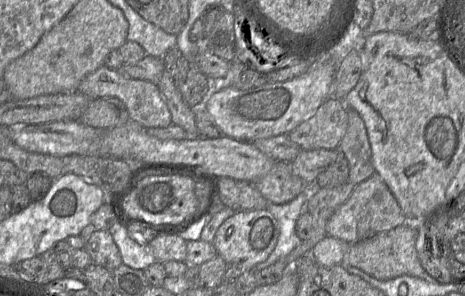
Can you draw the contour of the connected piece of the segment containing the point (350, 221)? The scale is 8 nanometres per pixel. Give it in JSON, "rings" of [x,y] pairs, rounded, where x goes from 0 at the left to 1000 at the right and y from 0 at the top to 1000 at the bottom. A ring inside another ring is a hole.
{"rings":[[[804,588],[774,618],[744,682],[708,736],[701,757],[701,791],[761,824],[875,750],[880,750],[875,733],[834,628],[813,591]]]}

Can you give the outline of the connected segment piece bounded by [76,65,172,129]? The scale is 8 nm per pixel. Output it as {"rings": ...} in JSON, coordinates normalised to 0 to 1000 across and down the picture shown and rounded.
{"rings":[[[219,220],[183,257],[163,311],[181,318],[196,334],[226,328],[258,334],[269,351],[280,402],[292,409],[314,436],[355,432],[370,419],[366,372],[340,287],[316,270],[277,264],[258,243],[258,236],[243,236]]]}

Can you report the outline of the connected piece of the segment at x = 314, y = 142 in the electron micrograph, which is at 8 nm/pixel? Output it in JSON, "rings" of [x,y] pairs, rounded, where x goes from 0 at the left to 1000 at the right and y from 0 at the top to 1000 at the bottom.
{"rings":[[[705,331],[671,395],[619,459],[649,507],[727,503],[746,429],[748,378],[740,341]]]}

